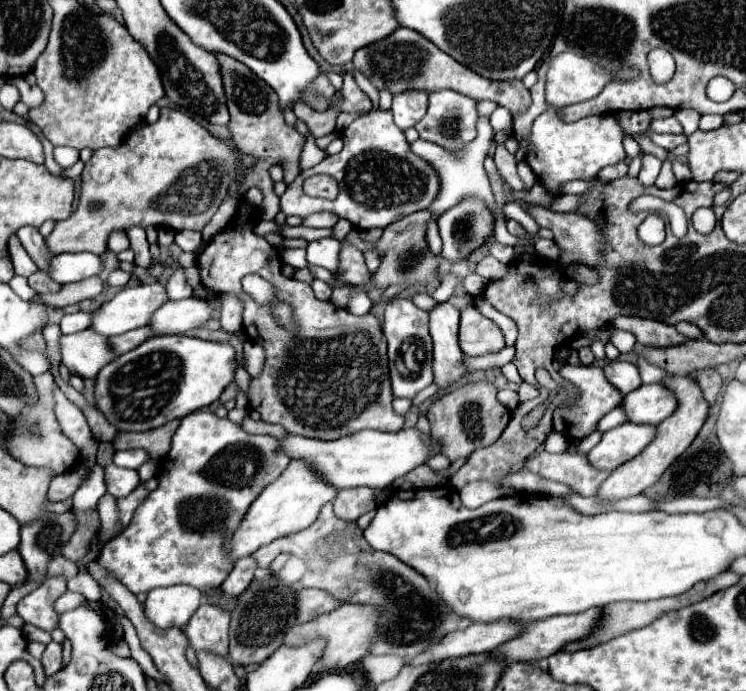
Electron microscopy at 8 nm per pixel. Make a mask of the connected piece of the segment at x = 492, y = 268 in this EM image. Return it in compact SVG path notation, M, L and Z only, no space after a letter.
M492 255L485 256L476 267L476 272L485 279L501 279L508 273L508 264L503 264Z

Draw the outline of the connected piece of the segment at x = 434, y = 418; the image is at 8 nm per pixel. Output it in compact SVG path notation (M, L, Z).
M469 382L433 400L427 410L431 422L431 438L441 440L441 452L455 462L461 456L469 456L473 450L495 442L511 420L511 410L497 400L497 388L491 382Z

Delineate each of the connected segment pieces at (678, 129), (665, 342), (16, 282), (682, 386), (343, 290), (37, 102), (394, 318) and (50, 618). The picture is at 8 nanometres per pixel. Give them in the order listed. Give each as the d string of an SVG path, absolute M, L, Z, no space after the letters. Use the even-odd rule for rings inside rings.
M663 118L663 120L653 120L651 122L653 132L671 132L671 134L681 134L683 126L677 122L677 118Z
M615 316L613 326L619 330L627 330L635 334L637 342L651 348L667 348L667 346L679 346L687 342L689 338L679 334L675 326L669 326L659 320L647 320L639 316Z
M13 276L13 278L11 278L11 282L9 282L9 286L11 286L11 288L15 290L15 294L17 294L19 298L23 298L23 300L33 300L33 298L35 298L35 292L29 288L27 278Z
M681 376L681 378L667 378L667 382L663 382L663 386L667 386L669 390L675 392L677 400L679 400L679 408L675 410L675 414L671 414L667 420L663 420L657 430L659 434L655 436L655 440L633 460L625 462L623 466L619 466L615 472L611 472L611 476L599 486L597 498L601 502L615 502L621 498L629 498L629 496L637 496L643 494L647 488L651 488L653 484L659 482L659 478L663 476L663 472L691 446L691 442L695 440L697 432L701 430L709 406L699 390L699 386L691 386L691 378L689 376Z
M339 286L333 290L333 296L331 296L331 302L339 308L345 308L347 306L347 300L349 300L349 288L347 286Z
M17 76L17 78L11 78L9 82L13 82L19 92L21 92L21 102L27 106L27 108L37 108L43 104L43 92L39 90L39 86L31 86L25 82L23 76Z
M393 298L387 304L383 334L389 342L389 370L395 398L415 398L415 394L427 388L433 380L433 344L429 336L429 314L417 308L407 298ZM403 304L403 306L399 306Z
M47 578L47 582L19 600L17 612L25 624L33 624L45 632L53 632L59 624L59 614L55 614L55 600L65 592L65 578Z

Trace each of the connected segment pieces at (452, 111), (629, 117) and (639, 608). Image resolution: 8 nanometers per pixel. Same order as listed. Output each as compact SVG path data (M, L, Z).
M437 90L433 94L429 94L429 110L427 114L415 124L415 130L419 132L421 140L439 144L451 152L461 152L465 150L465 146L477 136L477 100L459 94L455 90Z
M617 112L615 118L617 118L619 124L623 124L623 128L627 128L629 134L647 130L649 122L651 122L647 112Z
M699 582L699 586L693 586L687 594L679 594L679 598L661 598L655 602L615 602L615 606L605 606L607 618L603 618L603 622L597 626L597 630L589 638L585 638L583 642L565 646L565 650L571 652L571 650L581 650L593 644L603 644L629 630L651 624L655 618L659 618L659 614L667 610L679 610L683 606L701 602L705 598L707 598L707 582Z

